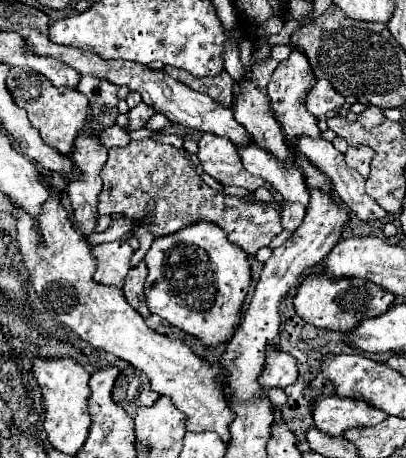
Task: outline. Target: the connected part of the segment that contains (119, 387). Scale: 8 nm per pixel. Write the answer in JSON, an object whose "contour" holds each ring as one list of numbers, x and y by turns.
{"contour":[[132,364,120,370,120,376,112,390,112,400,120,404,120,408,124,408,130,418,136,416,138,406,150,406,158,398,160,396,150,390,150,382,142,374,142,370,134,368]]}

